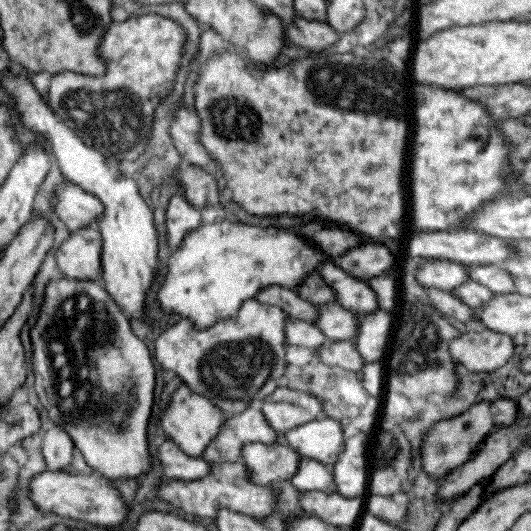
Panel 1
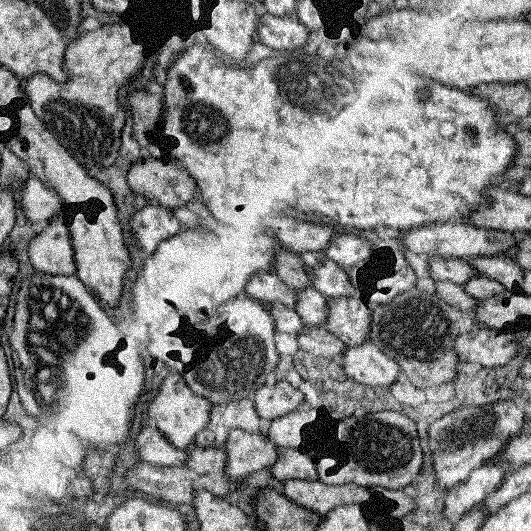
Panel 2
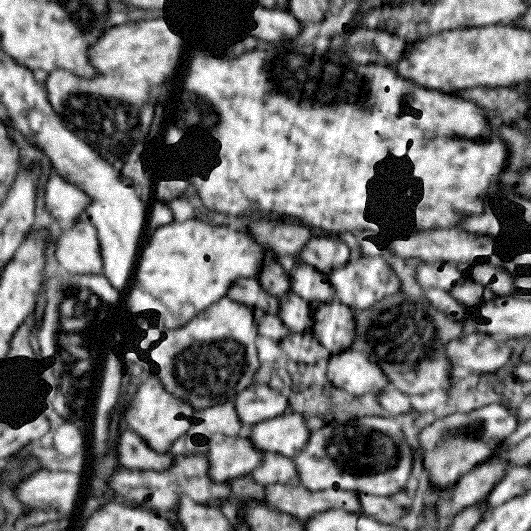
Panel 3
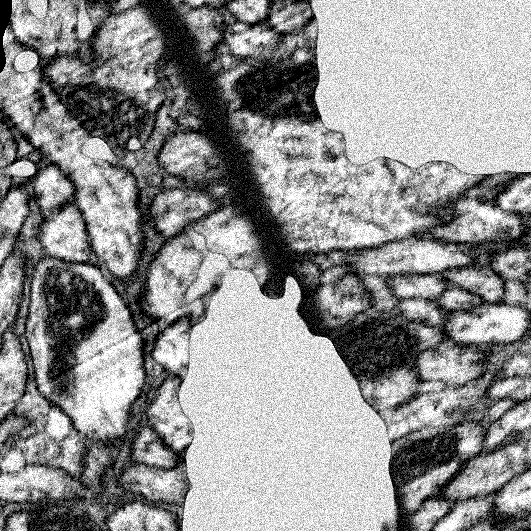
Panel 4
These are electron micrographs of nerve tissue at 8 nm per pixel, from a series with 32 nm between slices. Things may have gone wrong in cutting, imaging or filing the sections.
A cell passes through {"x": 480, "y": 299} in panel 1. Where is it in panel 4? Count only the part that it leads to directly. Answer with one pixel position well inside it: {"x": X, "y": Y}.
{"x": 456, "y": 300}

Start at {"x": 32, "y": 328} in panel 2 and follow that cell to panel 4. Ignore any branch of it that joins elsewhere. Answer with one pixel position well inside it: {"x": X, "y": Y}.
{"x": 90, "y": 359}

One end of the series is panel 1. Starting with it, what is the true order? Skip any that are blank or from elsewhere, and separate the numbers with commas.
1, 3, 2, 4

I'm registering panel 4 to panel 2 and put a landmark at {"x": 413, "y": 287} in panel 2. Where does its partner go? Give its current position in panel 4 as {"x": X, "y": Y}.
{"x": 374, "y": 310}

